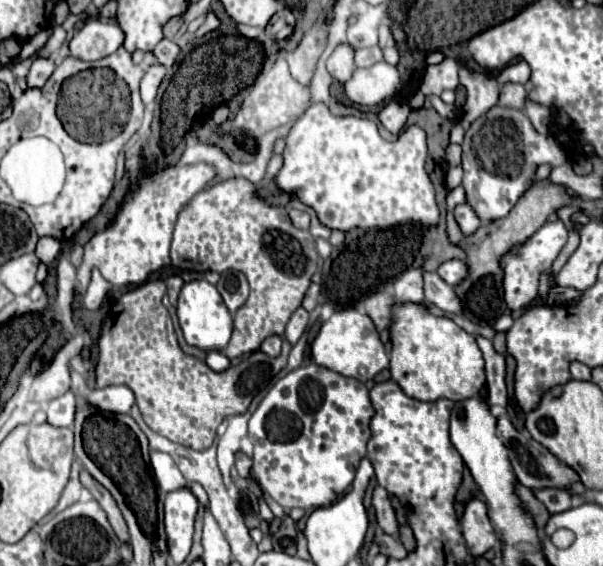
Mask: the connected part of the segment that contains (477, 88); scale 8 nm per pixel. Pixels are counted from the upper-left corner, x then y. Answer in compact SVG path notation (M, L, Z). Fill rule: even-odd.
M461 65L459 69L459 81L467 89L467 103L461 117L461 125L467 129L477 117L487 113L493 105L497 105L499 83L495 77L489 77L485 73L475 73L465 65Z

